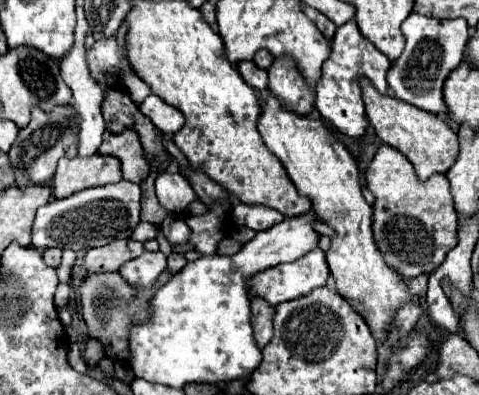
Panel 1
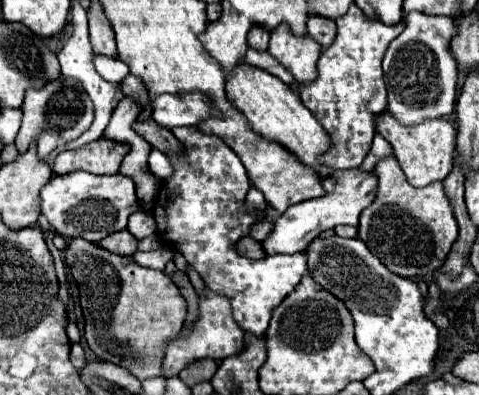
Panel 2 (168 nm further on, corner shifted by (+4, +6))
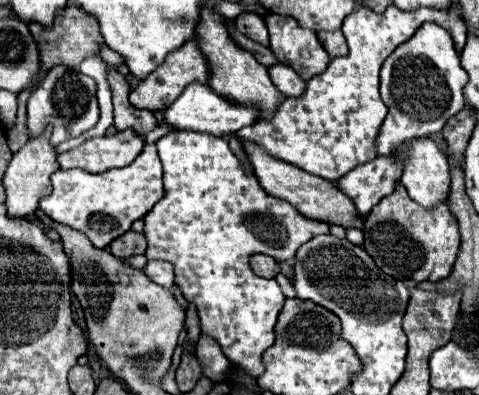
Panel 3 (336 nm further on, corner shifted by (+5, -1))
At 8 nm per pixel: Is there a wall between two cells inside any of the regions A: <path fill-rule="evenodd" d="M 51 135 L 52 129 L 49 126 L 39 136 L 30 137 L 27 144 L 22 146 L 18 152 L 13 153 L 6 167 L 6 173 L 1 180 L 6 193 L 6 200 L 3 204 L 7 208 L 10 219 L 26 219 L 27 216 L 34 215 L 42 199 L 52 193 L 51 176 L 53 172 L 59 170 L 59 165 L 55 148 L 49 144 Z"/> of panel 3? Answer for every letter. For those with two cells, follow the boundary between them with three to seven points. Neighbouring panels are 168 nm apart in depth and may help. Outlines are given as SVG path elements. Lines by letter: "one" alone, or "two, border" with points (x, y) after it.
A: one

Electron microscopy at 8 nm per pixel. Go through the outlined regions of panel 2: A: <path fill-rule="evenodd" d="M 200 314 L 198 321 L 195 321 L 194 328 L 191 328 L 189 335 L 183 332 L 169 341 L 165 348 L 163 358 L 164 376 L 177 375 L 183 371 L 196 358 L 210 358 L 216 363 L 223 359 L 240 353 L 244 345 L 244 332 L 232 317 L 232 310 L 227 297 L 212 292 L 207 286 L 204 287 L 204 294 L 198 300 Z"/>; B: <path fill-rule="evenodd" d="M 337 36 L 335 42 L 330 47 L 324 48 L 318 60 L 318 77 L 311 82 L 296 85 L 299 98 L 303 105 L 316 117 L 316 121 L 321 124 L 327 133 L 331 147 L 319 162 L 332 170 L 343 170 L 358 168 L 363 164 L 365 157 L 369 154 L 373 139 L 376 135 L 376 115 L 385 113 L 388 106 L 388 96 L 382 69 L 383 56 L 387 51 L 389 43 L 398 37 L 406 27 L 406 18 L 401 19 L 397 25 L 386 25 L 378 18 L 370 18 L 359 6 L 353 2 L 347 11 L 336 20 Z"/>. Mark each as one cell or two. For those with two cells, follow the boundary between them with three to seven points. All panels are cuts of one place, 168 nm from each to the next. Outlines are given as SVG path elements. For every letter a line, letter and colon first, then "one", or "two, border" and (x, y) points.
A: one
B: one

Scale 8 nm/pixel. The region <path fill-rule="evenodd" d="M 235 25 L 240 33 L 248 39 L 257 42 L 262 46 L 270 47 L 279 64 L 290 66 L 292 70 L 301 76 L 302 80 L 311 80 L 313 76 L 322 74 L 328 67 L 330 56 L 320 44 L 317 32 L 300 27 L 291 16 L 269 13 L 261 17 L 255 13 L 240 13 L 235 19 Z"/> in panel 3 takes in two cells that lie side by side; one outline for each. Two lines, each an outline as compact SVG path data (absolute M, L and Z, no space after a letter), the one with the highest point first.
M252 12L240 13L235 19L235 25L237 30L248 39L269 47L269 33L265 21L260 15Z
M269 13L263 17L268 33L269 33L269 47L279 64L290 66L292 70L301 76L302 80L311 80L313 76L322 74L328 67L330 56L320 44L317 37L317 32L307 30L300 27L296 20L291 16Z

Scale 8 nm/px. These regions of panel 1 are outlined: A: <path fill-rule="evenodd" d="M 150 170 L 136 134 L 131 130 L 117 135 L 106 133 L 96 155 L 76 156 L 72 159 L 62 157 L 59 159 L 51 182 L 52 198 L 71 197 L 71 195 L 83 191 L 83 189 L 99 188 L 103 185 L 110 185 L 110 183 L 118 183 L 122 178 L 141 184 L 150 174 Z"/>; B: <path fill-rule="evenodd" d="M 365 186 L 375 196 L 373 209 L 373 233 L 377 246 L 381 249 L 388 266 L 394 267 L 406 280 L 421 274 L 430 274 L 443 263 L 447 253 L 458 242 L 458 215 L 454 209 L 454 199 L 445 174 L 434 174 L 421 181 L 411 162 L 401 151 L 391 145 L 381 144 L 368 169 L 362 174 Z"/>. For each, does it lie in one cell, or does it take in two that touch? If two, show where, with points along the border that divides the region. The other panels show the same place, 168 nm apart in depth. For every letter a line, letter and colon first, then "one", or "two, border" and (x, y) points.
A: two, border (97, 154), (114, 156), (119, 161), (122, 177)
B: one

